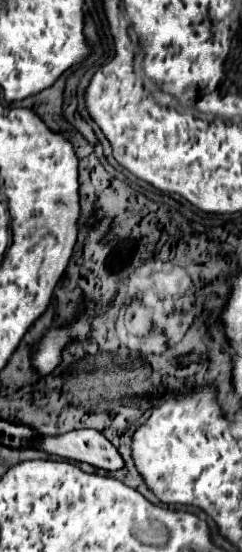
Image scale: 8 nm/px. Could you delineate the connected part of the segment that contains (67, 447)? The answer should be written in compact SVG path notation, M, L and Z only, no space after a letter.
M96 429L70 431L60 437L40 437L34 447L64 459L90 463L106 471L118 471L124 467L124 459L118 449Z

